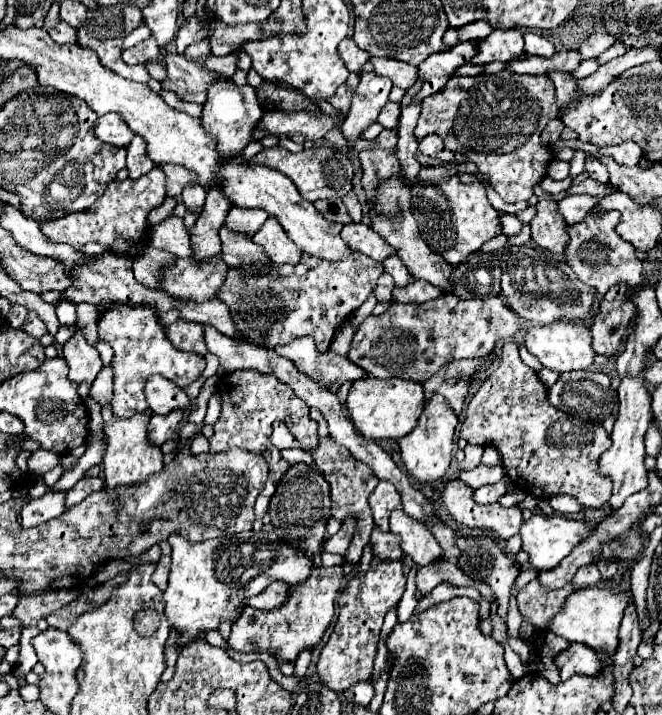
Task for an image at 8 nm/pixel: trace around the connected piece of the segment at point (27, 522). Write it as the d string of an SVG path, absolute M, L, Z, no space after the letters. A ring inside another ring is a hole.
M47 490L45 496L37 498L37 500L29 500L21 514L19 514L19 522L25 528L33 528L39 526L43 522L49 522L53 518L59 518L65 512L65 490Z

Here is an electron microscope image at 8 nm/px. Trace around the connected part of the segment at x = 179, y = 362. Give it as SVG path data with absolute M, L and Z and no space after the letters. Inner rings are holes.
M109 304L109 308L101 310L101 318L97 322L99 340L107 342L113 348L113 416L115 418L131 418L133 414L153 414L145 400L145 382L151 374L161 374L167 380L177 382L181 388L187 388L197 378L201 378L205 370L205 360L193 352L177 350L167 334L163 324L159 322L157 310L145 304L125 306L125 304Z

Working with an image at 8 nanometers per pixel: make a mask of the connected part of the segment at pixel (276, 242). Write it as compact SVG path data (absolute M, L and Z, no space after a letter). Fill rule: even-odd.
M269 216L261 230L253 236L253 242L263 246L275 264L297 264L301 258L301 248L287 238L285 230L273 216Z

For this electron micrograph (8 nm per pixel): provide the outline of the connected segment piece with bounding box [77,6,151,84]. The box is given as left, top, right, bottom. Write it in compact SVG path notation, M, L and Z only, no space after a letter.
M109 6L109 8L99 8L99 10L91 10L87 14L87 20L85 20L85 26L81 26L81 30L77 32L79 36L79 44L85 46L85 48L91 48L99 54L101 58L101 64L107 66L109 70L117 72L119 76L125 76L129 80L135 80L135 82L143 82L143 84L149 84L151 82L151 76L147 72L145 66L127 66L121 58L121 50L123 50L123 40L125 36L135 30L137 26L141 26L141 10L135 8L135 6Z

